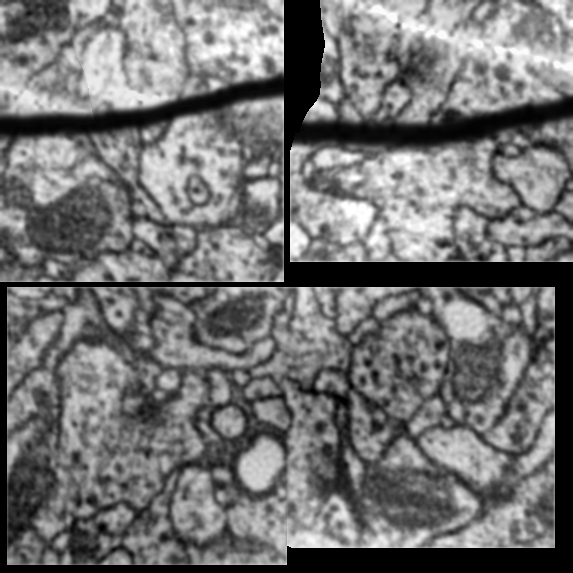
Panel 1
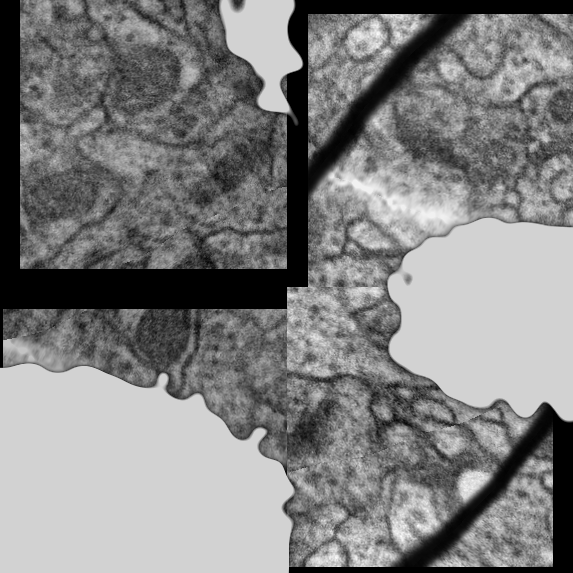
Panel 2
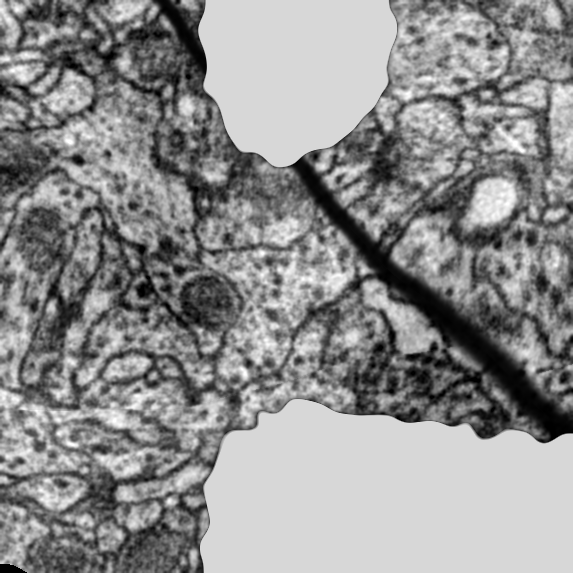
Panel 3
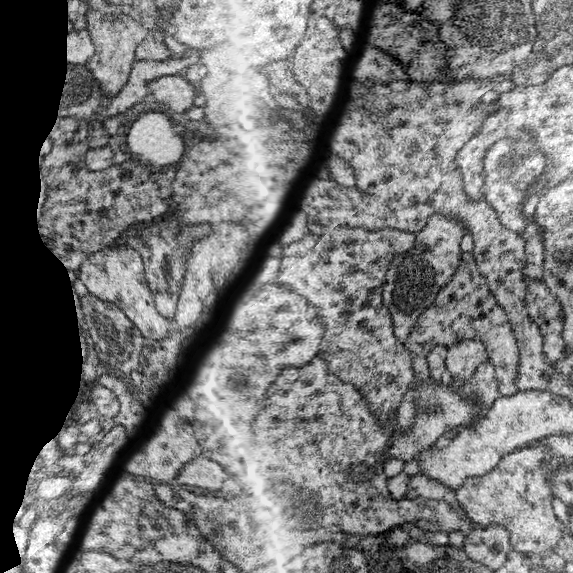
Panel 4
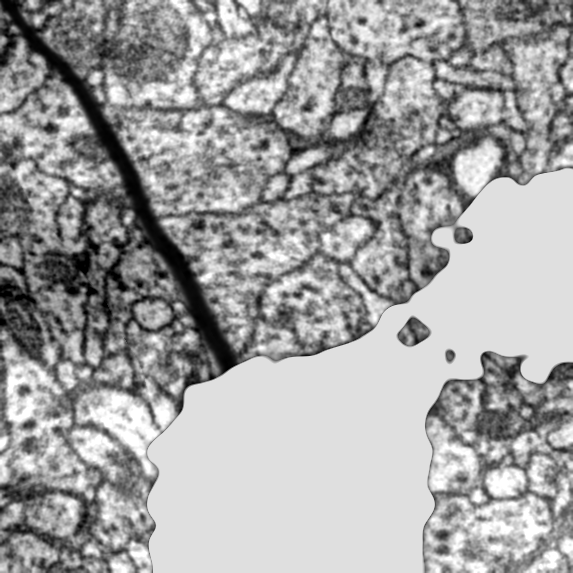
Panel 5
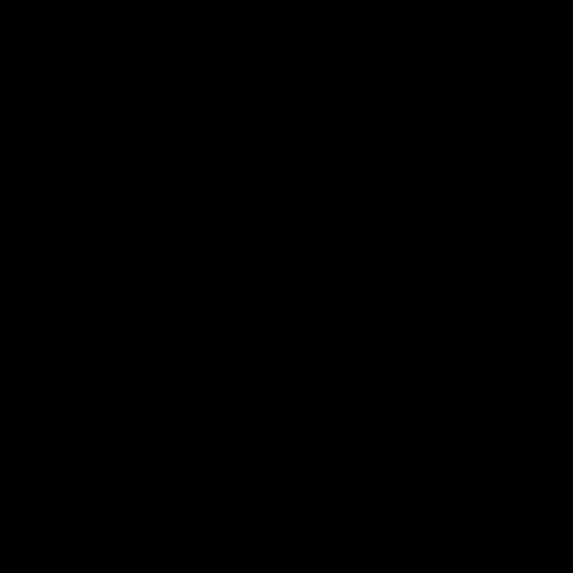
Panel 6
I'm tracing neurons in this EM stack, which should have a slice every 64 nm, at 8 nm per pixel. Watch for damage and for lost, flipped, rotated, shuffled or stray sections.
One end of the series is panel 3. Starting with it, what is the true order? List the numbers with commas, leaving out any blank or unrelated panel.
3, 5, 4, 2, 1

